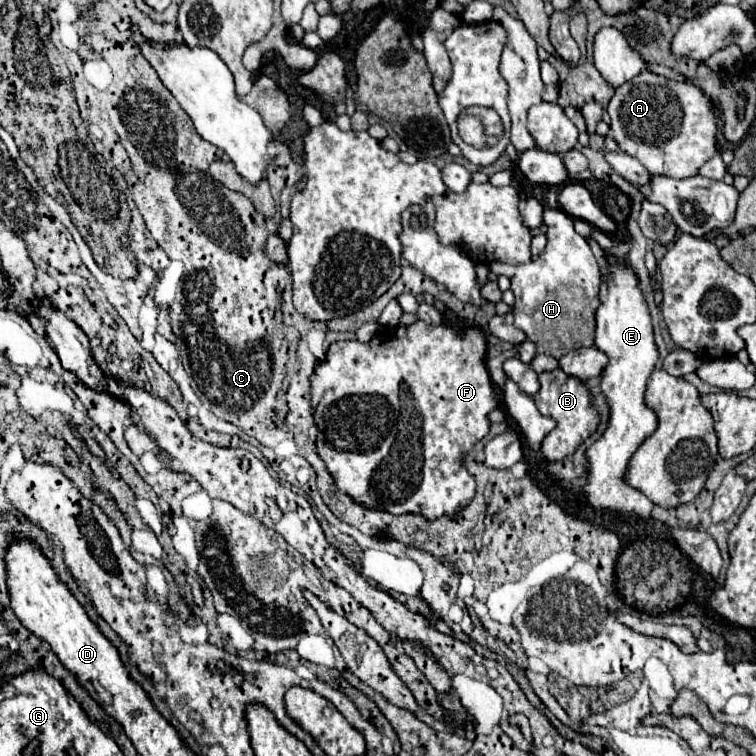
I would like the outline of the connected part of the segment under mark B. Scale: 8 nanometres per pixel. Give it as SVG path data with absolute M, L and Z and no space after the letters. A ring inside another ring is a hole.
M562 370L542 372L538 380L540 380L540 390L534 396L534 402L542 416L552 416L552 420L556 420L556 428L542 442L542 454L550 462L564 460L566 456L572 456L574 450L596 430L600 416L592 408L590 392L582 380L566 376Z

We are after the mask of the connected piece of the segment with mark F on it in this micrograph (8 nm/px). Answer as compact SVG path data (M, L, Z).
M418 320L412 326L384 330L378 336L374 336L368 344L362 344L358 340L340 340L340 342L330 344L330 348L326 352L326 358L316 364L314 374L310 376L310 406L312 406L314 424L318 428L316 452L324 460L328 472L332 474L334 486L342 494L350 496L356 504L360 504L364 508L370 508L370 510L390 512L394 516L420 514L420 516L424 516L426 520L432 522L440 516L456 516L462 508L466 508L470 504L470 500L474 498L476 482L468 474L468 470L464 468L462 458L466 456L466 452L472 450L472 446L476 442L480 442L488 434L488 428L490 428L488 412L496 408L494 390L492 390L492 384L490 384L488 370L484 366L484 352L486 352L486 340L484 340L482 330L470 328L470 330L466 330L464 336L458 336L448 326L430 326L422 320Z

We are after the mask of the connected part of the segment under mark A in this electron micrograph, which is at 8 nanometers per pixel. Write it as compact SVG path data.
M642 72L630 84L616 90L606 110L610 114L610 134L618 146L638 158L650 174L688 178L718 152L714 104L700 88L688 82Z

